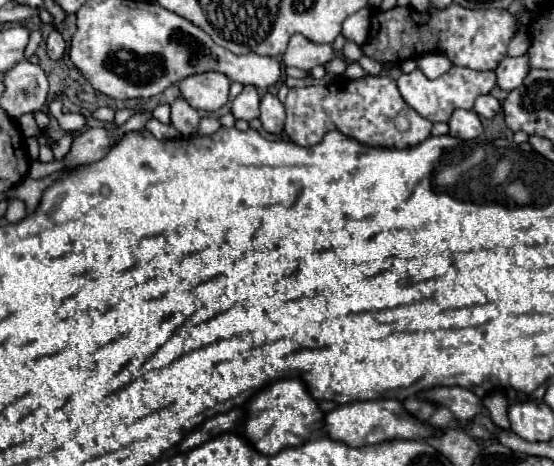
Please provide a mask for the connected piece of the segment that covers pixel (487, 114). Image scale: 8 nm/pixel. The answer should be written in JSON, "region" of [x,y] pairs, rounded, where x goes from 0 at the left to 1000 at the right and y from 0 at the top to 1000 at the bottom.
{"region":[[[877,202],[877,206],[866,206],[866,210],[859,215],[856,236],[859,236],[870,253],[892,253],[892,249],[903,240],[903,219],[899,219],[892,206]]]}

